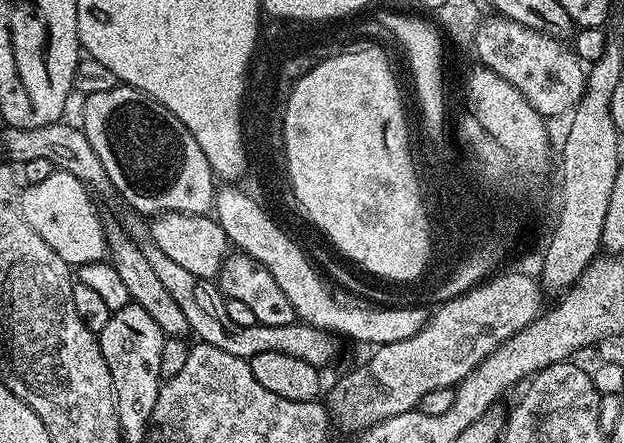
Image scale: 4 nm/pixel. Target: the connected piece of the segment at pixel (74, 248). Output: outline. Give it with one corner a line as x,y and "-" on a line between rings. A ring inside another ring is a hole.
65,169
53,171
42,183
25,184
20,198
20,214
38,235
42,235
53,251
70,267
105,260
108,252
108,237
104,233
105,222
100,221
100,213
92,202
93,194
83,182

